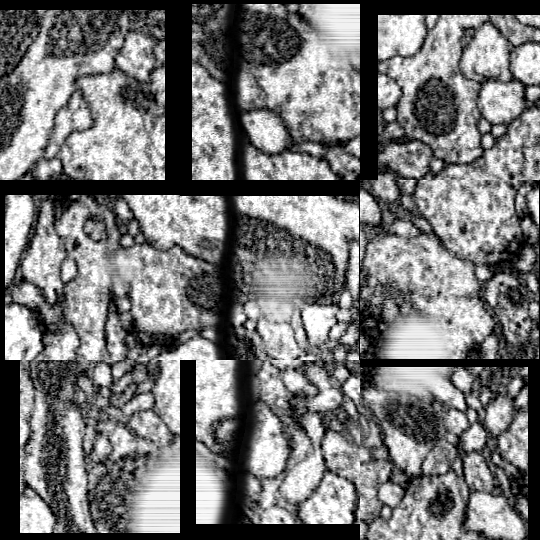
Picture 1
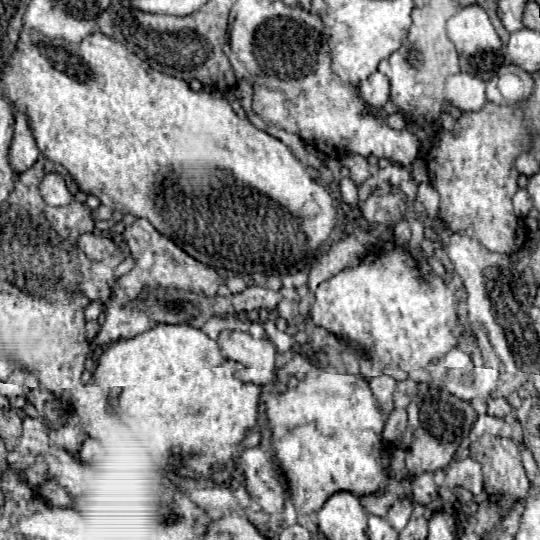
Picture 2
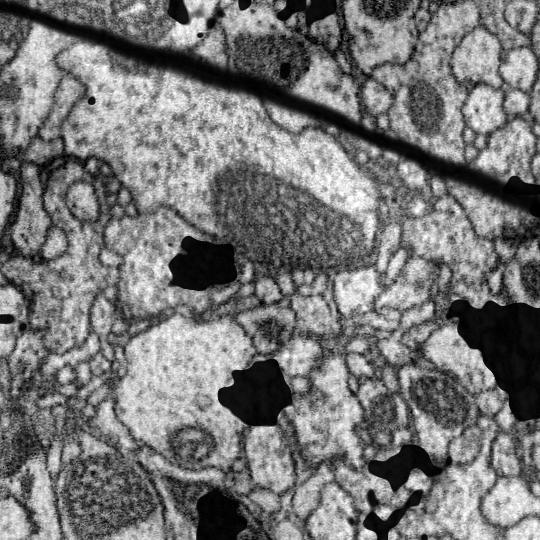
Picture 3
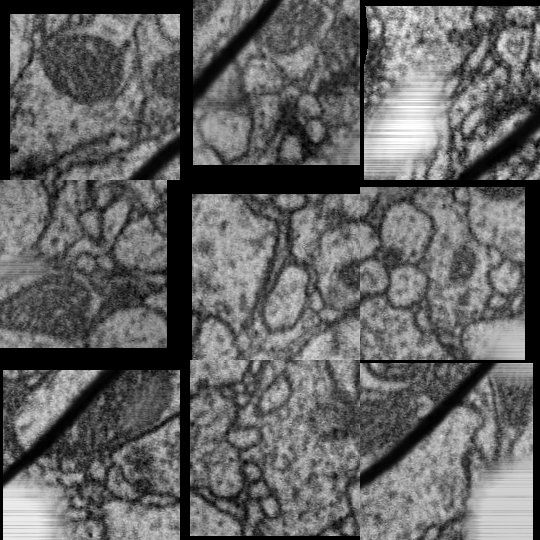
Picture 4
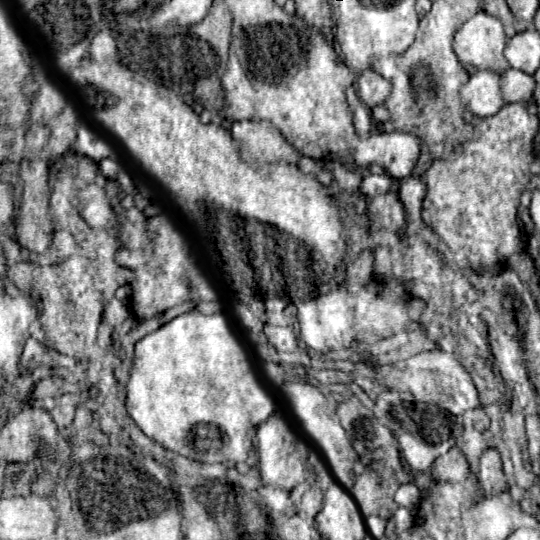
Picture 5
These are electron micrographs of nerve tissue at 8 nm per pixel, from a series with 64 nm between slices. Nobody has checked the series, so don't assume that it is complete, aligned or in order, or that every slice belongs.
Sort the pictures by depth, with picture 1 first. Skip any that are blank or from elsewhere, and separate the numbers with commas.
1, 3, 5, 4, 2

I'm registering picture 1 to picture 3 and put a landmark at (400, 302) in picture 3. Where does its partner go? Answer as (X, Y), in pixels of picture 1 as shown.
(366, 316)

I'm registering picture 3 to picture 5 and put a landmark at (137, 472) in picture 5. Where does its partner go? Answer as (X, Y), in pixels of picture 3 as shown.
(124, 477)

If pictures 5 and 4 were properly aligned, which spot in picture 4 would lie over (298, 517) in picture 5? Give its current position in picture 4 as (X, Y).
(257, 352)

